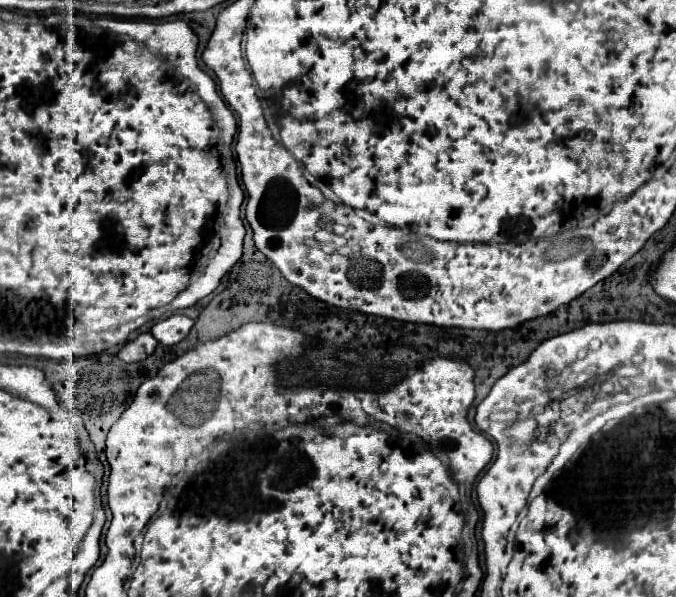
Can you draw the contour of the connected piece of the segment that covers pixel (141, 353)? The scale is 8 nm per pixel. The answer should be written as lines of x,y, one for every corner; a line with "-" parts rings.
146,332
146,334
136,336
134,340
126,342
116,356
122,362
142,362
144,358
148,358
154,352
156,344
158,344
158,340
150,332

